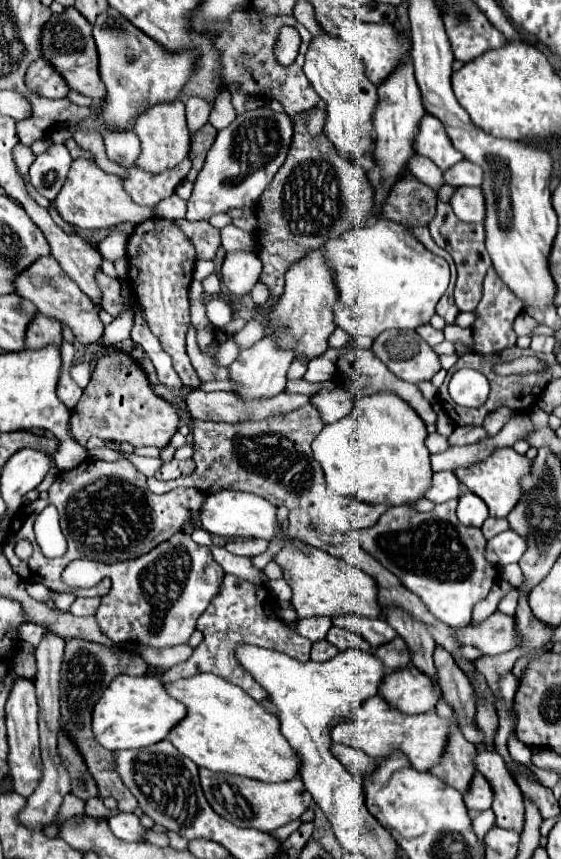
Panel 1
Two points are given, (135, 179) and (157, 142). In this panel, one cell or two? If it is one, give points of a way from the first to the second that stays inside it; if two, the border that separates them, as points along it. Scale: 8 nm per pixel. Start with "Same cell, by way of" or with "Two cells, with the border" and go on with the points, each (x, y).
Two cells, with the border (135, 166), (138, 166), (143, 172), (159, 175), (173, 169), (176, 165), (181, 164), (183, 160), (189, 158)

